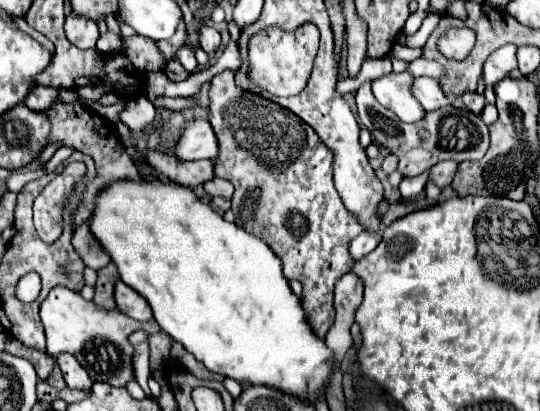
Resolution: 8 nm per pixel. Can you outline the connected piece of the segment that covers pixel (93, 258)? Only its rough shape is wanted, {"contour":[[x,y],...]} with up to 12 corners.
{"contour":[[90,220],[74,230],[72,246],[88,268],[110,262],[90,232]]}

